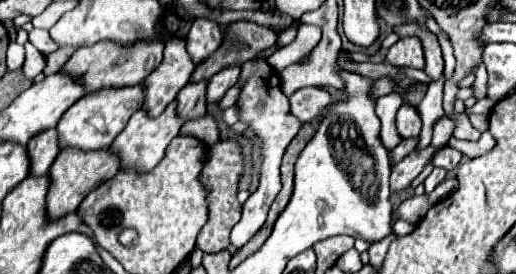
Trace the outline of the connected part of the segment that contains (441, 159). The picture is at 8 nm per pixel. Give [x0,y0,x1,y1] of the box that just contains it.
[431,147,461,173]

